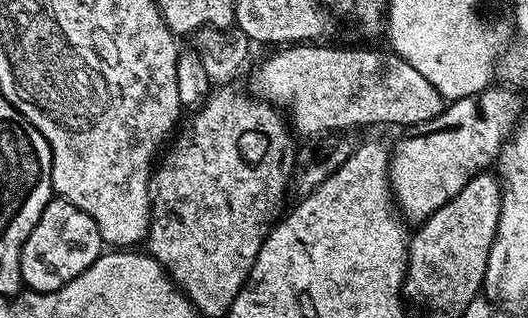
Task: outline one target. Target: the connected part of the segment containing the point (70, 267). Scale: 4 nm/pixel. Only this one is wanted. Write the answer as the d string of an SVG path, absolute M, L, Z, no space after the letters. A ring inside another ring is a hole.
M55 196L48 202L45 212L41 212L41 220L33 224L33 232L25 240L21 248L19 271L23 277L22 285L28 291L37 294L48 294L81 276L89 264L93 264L104 253L105 243L101 232L97 232L97 224L65 199Z

